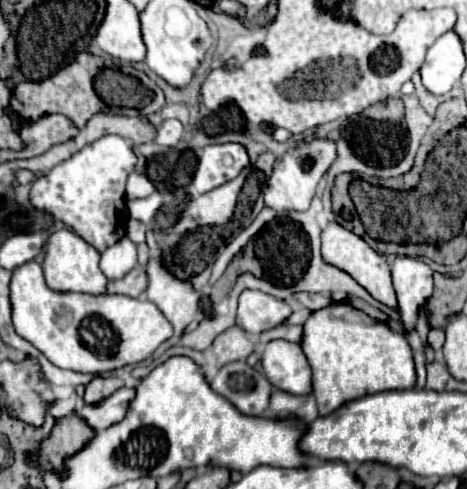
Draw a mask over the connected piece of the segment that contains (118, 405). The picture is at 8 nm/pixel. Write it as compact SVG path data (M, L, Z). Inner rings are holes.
M122 387L118 391L114 391L112 395L108 395L108 399L104 399L104 403L84 403L80 407L80 411L76 411L76 415L80 415L80 419L84 419L92 429L100 431L110 427L112 423L118 423L124 419L126 409L128 409L128 401L134 397L134 389L130 387Z

